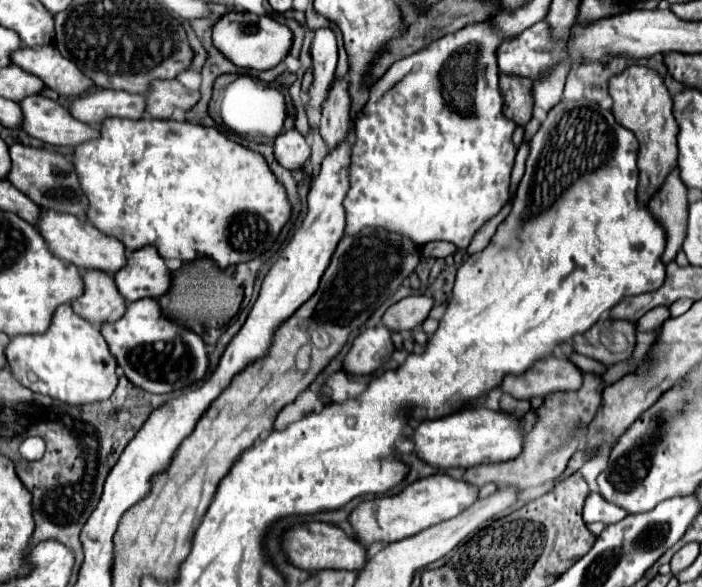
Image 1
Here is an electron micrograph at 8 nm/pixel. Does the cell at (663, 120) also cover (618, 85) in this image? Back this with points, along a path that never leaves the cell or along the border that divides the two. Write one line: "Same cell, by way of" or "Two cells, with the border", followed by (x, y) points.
Same cell, by way of (645, 127), (612, 88)

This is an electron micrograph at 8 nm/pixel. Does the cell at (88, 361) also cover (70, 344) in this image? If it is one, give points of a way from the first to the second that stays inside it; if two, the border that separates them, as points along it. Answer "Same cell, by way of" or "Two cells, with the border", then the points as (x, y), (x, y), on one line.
Same cell, by way of (86, 354)

